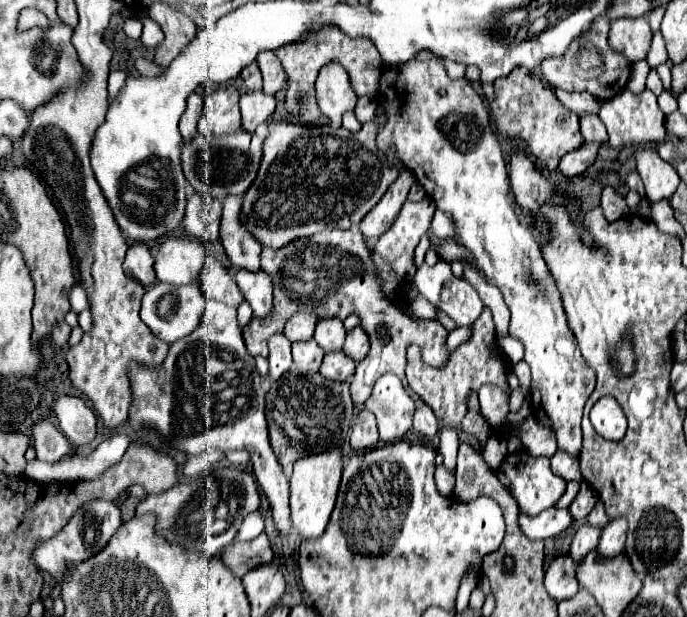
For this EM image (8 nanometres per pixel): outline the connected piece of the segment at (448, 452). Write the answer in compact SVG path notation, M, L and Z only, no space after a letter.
M445 426L445 428L441 430L441 434L439 434L439 448L437 448L437 452L443 456L443 464L445 464L445 468L449 468L449 470L455 468L457 448L459 448L457 430Z

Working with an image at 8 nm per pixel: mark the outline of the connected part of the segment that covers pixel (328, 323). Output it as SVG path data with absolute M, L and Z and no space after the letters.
M339 318L319 320L313 338L317 340L317 344L319 344L325 352L337 352L337 350L341 350L341 348L343 348L343 342L345 342L343 322L341 322Z

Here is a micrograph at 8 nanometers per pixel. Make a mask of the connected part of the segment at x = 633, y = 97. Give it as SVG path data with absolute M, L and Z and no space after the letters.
M623 90L621 94L617 94L611 100L605 100L601 104L599 118L607 128L609 144L613 148L625 146L629 142L633 142L633 144L641 144L641 142L649 142L649 140L661 142L667 136L665 114L661 112L659 104L657 104L657 96L651 90L643 90L641 94L633 94L631 90Z

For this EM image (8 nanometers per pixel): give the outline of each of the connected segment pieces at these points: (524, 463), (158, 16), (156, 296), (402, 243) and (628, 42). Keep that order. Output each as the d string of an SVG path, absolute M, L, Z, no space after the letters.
M523 450L515 452L515 454L509 454L505 460L503 460L503 472L511 478L511 484L513 484L513 496L515 500L519 502L519 508L529 514L529 516L537 516L539 512L551 508L557 504L557 500L563 496L565 492L565 486L567 482L557 476L553 470L551 470L551 462L549 458L533 458L529 454L523 454Z
M153 2L149 6L149 10L143 12L143 16L155 20L161 26L161 30L165 32L165 40L155 52L155 62L161 68L167 68L169 62L173 62L183 52L183 48L189 44L189 40L193 40L197 26L179 8L175 8L171 4L163 4L163 2Z
M193 282L189 286L171 286L171 284L155 284L149 288L143 296L141 304L141 320L149 326L149 330L163 342L173 344L183 336L189 336L201 320L201 314L205 310L205 298L201 296L199 284Z
M429 196L421 202L405 202L391 230L377 240L373 252L381 254L391 264L398 280L413 278L417 270L413 264L413 250L419 244L419 238L429 230L435 210Z
M647 16L643 18L619 18L611 22L609 44L613 50L621 52L631 64L645 60L651 44L651 26Z

